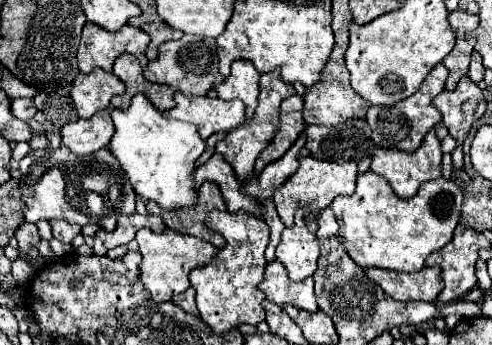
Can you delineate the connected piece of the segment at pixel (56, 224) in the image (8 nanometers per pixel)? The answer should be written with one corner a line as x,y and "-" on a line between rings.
49,221
51,223
51,233
55,239
59,239
61,243
71,243
75,235
81,233
79,225
67,223
67,221

